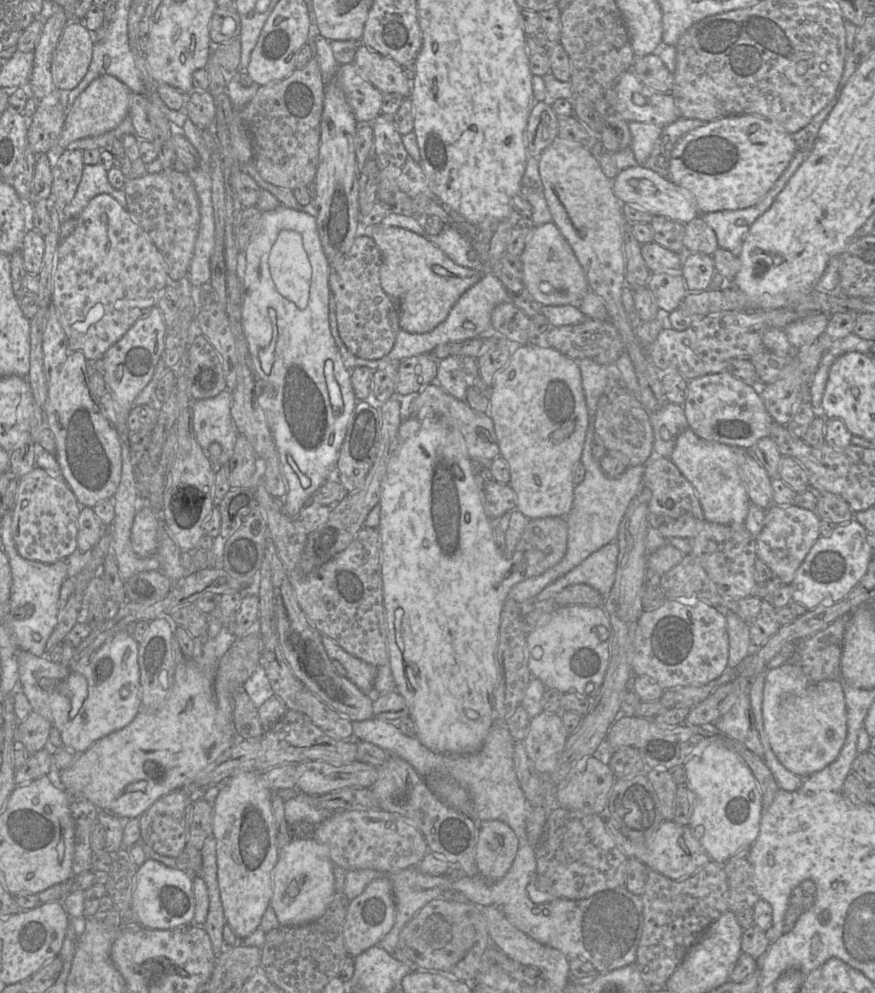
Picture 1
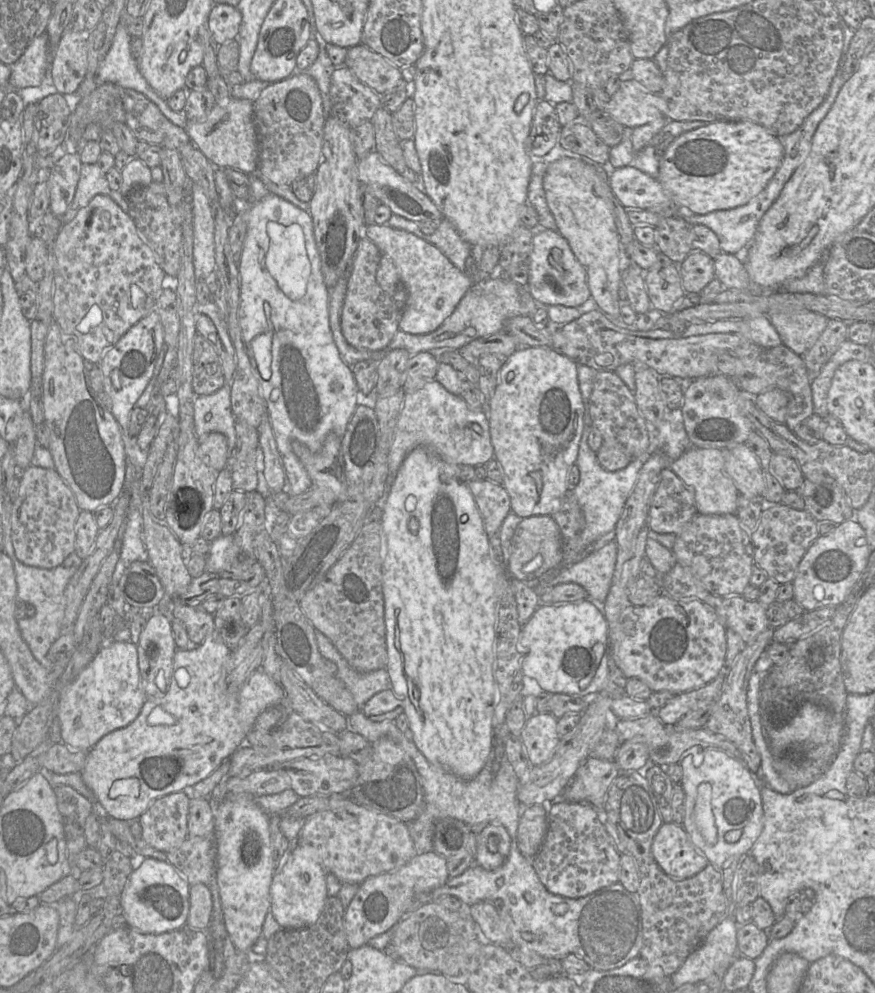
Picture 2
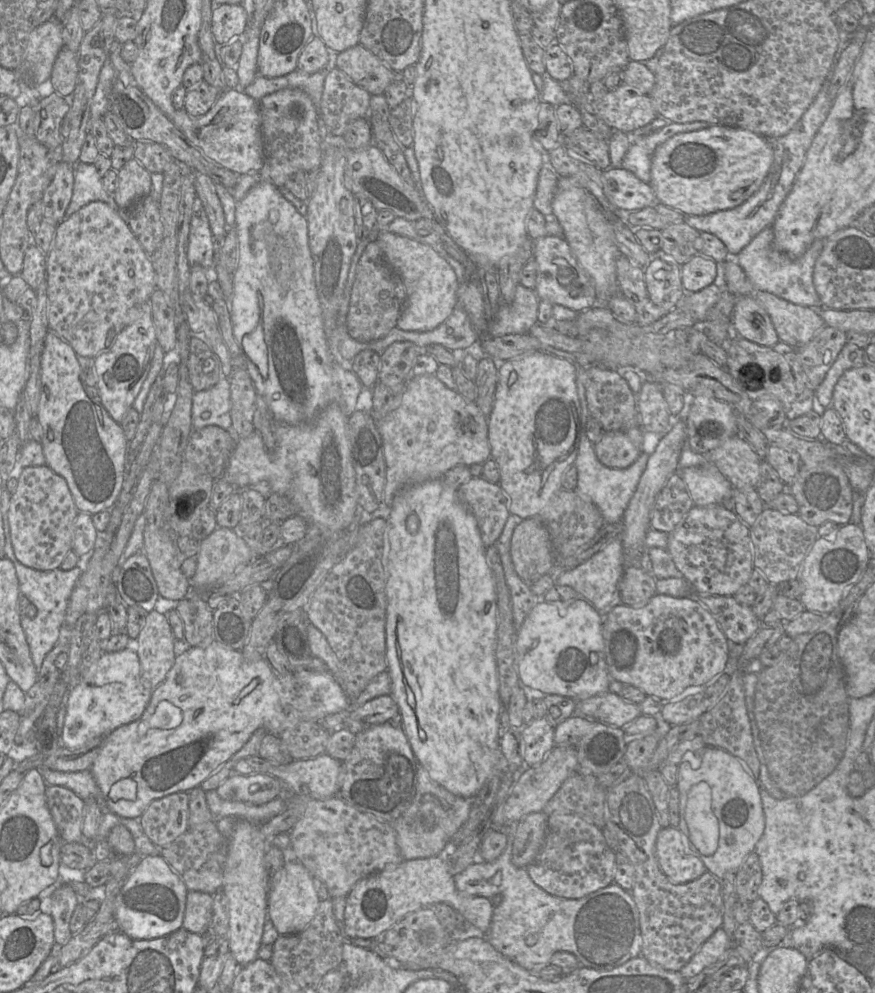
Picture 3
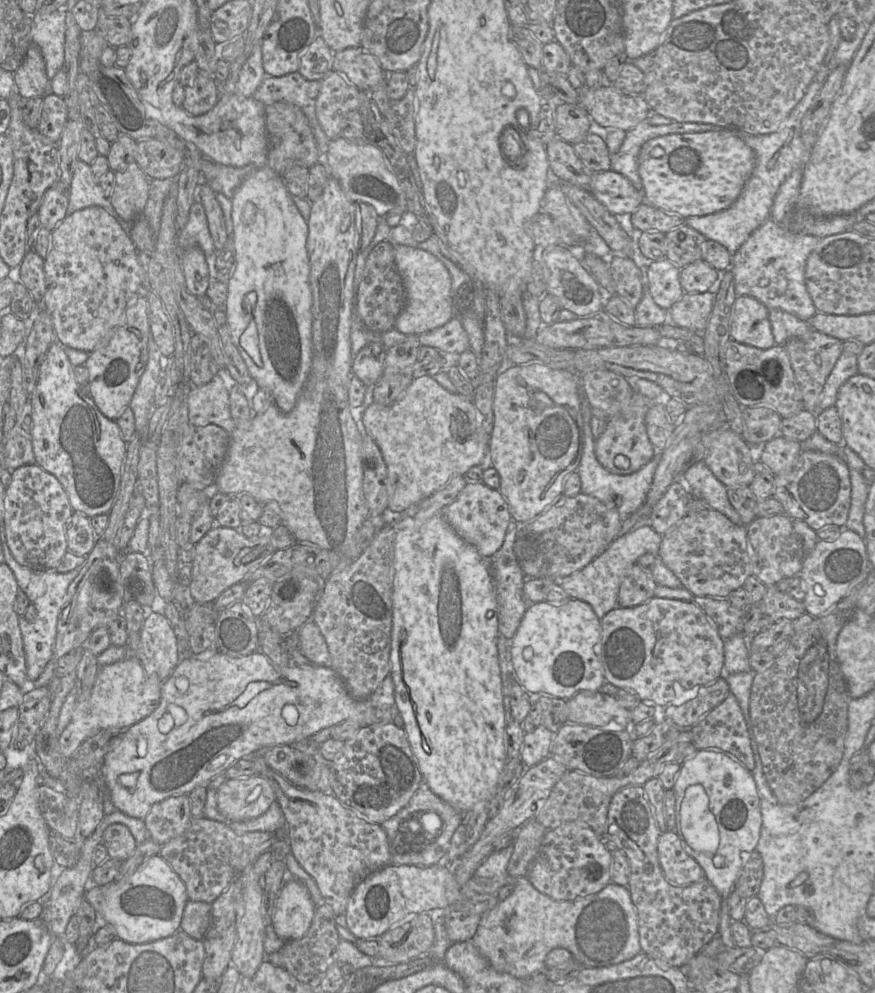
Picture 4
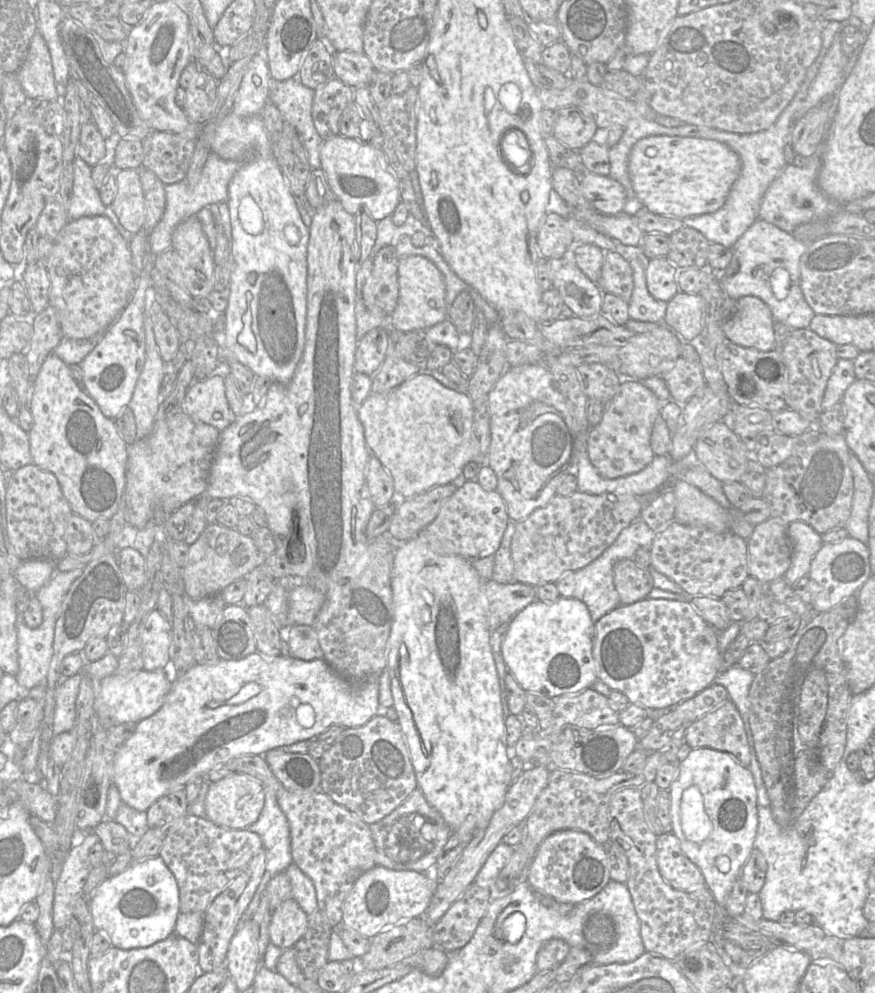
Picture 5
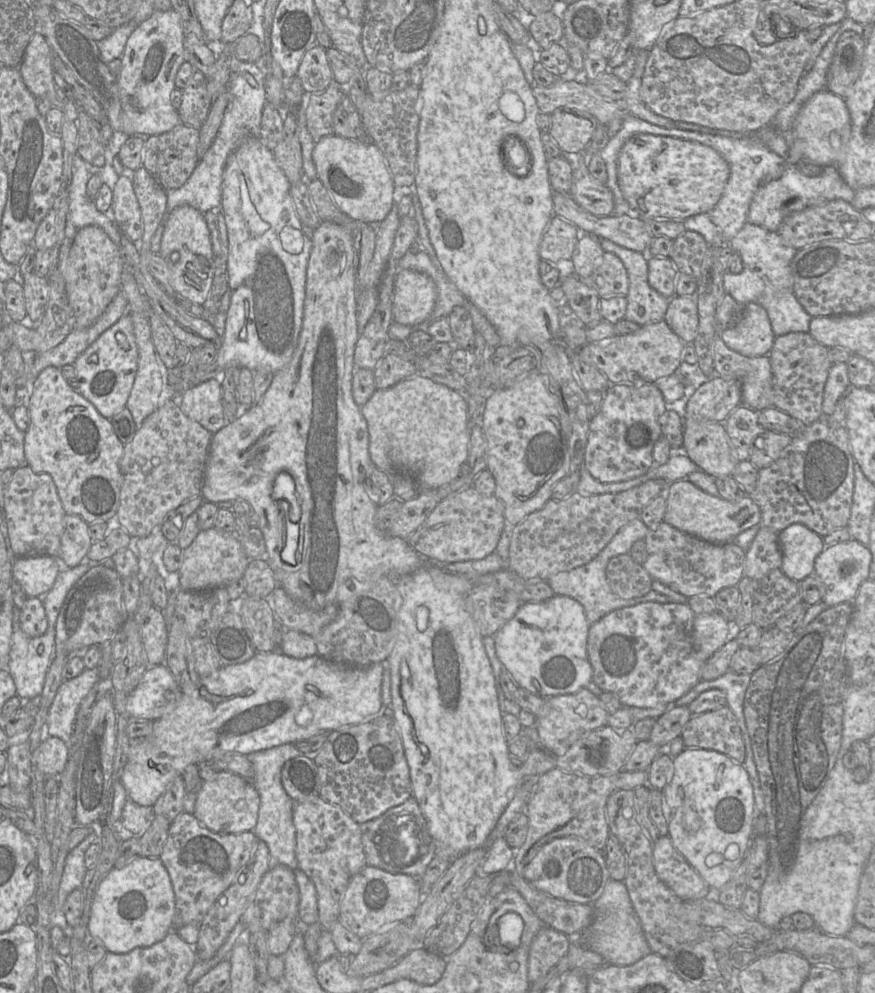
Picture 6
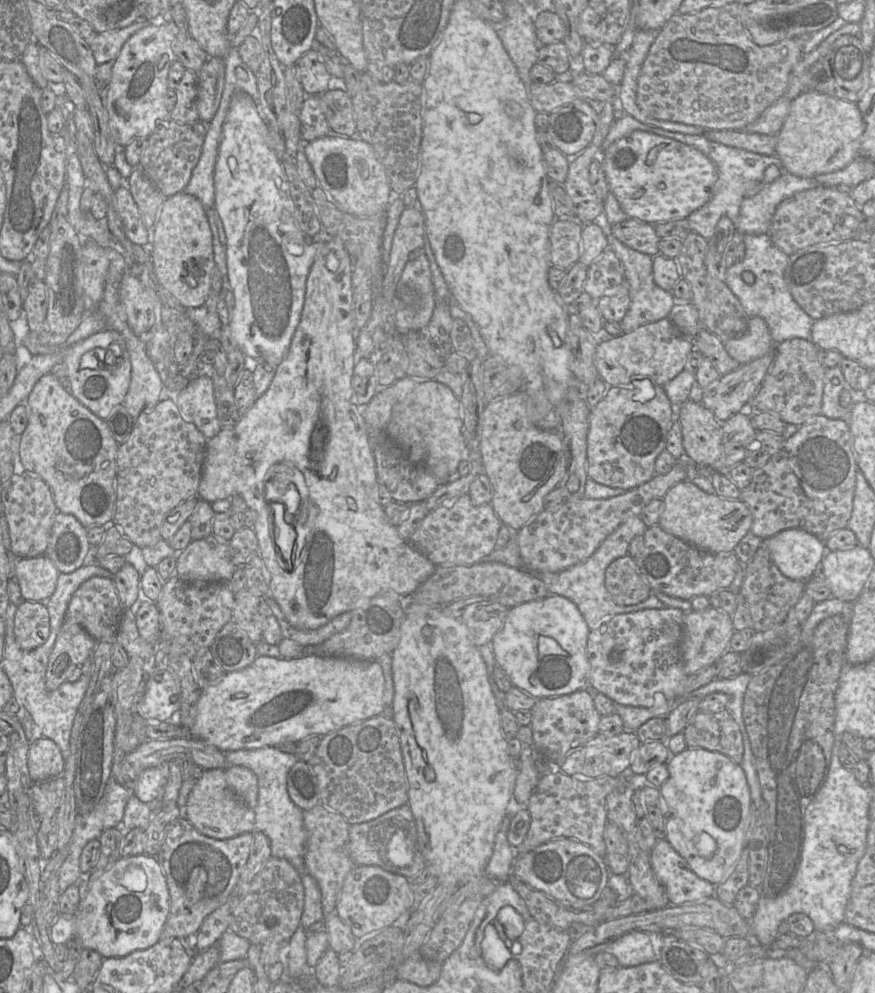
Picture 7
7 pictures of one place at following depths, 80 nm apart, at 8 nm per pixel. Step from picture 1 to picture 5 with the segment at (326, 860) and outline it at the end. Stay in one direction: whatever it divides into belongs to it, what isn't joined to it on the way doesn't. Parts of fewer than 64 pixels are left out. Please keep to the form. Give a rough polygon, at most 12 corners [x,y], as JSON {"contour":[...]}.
{"contour":[[291,897],[272,912],[269,940],[282,950],[303,936],[308,915]]}

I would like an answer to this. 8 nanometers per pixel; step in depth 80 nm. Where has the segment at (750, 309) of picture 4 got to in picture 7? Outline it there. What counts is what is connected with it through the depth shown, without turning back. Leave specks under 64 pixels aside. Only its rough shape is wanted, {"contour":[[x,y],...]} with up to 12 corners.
{"contour":[[749,318],[746,333],[724,344],[741,365],[772,352],[767,323]]}

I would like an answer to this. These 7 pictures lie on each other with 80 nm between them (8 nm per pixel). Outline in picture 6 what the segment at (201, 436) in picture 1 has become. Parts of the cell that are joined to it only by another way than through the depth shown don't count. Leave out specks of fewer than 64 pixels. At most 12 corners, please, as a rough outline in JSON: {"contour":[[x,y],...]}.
{"contour":[[216,378],[185,391],[180,409],[213,435],[228,424]]}

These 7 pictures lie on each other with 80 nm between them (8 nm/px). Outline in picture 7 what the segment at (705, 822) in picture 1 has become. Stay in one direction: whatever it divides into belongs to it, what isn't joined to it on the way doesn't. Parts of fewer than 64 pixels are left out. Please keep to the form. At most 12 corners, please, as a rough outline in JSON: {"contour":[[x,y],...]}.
{"contour":[[688,747],[659,788],[666,840],[718,885],[745,848],[740,764]]}

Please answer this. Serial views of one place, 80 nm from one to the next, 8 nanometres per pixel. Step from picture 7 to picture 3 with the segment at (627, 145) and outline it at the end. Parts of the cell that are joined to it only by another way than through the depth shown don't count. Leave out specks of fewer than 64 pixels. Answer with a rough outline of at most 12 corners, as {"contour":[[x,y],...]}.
{"contour":[[683,132],[651,162],[656,200],[684,216],[733,209],[762,185],[769,139]]}

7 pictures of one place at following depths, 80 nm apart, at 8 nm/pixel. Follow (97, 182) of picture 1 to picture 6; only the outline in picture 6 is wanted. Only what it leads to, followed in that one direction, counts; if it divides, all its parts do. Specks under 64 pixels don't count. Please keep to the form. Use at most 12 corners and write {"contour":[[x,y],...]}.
{"contour":[[79,154],[72,163],[69,210],[77,228],[97,226],[120,246],[112,208],[99,211],[87,195],[91,170]]}

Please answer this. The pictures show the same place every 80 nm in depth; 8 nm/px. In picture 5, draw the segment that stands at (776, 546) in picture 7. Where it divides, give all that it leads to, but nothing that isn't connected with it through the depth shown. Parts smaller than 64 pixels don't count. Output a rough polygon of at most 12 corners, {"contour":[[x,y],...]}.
{"contour":[[805,522],[787,526],[792,560],[783,578],[791,586],[808,575],[823,543]]}

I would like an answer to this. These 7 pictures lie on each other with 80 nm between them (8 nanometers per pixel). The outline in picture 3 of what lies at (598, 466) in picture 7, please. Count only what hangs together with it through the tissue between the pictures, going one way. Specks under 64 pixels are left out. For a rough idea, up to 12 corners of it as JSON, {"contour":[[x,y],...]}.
{"contour":[[605,431],[598,460],[624,469],[640,456],[626,431]]}

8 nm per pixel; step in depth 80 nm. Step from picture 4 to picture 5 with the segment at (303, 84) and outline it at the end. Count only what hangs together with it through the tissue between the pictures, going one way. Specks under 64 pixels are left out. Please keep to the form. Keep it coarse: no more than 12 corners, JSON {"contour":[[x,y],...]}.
{"contour":[[270,77],[268,100],[296,130],[311,170],[323,139],[312,119],[314,90]]}

